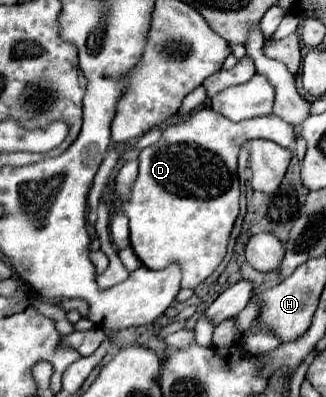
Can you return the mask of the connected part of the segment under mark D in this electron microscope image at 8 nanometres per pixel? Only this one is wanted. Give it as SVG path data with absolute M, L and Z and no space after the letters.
M196 108L196 112L192 112L188 120L164 126L162 138L164 140L158 140L156 144L140 152L140 172L136 182L132 184L130 198L122 200L114 194L112 202L116 212L130 220L130 246L134 248L140 262L146 268L162 270L164 266L168 266L168 262L176 260L182 266L182 288L196 288L218 268L218 264L226 256L228 236L238 216L240 184L236 174L236 158L240 146L252 138L266 138L288 150L294 150L298 128L276 114L250 118L244 122L228 122L228 118L216 114L212 108Z

